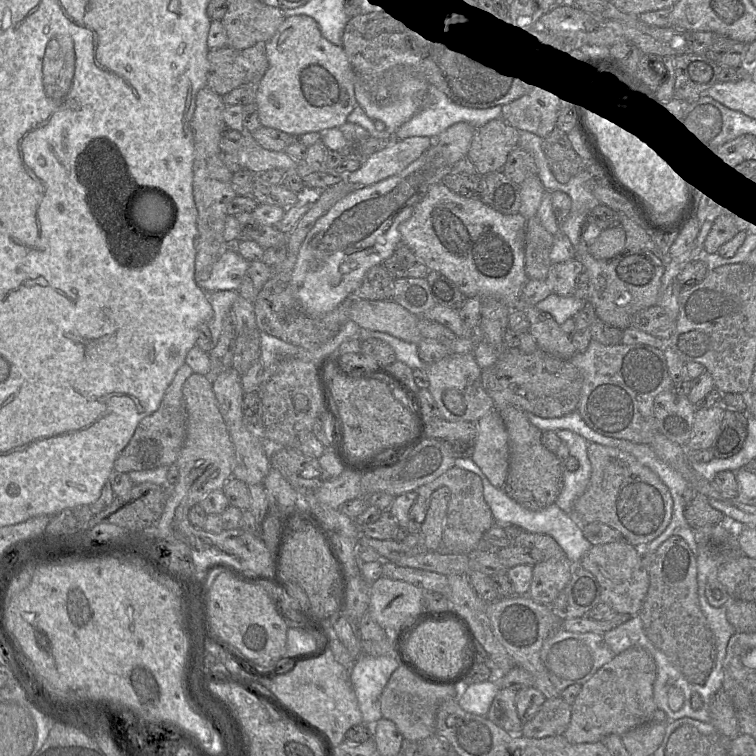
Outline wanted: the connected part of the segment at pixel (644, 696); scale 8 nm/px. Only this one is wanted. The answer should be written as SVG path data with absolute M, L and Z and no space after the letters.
M630 647L615 655L581 685L581 690L571 705L571 719L563 736L571 743L601 742L606 735L616 734L622 737L629 730L650 722L653 713L658 709L653 694L656 673L655 660L647 650L641 647Z

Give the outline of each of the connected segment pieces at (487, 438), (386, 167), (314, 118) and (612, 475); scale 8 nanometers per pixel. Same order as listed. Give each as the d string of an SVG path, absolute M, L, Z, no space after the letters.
M493 410L476 423L477 438L471 459L490 483L503 488L509 470L508 433L498 412Z
M424 136L393 141L381 151L362 160L360 168L349 173L346 180L360 187L392 177L417 160L432 144L433 140Z
M307 15L286 17L273 35L273 37L266 42L265 50L268 59L268 68L260 79L259 83L256 85L256 99L254 102L257 107L259 121L262 126L277 129L282 132L286 132L292 136L299 136L301 134L309 132L321 133L327 129L338 128L342 124L347 122L349 114L356 108L356 106L358 106L354 91L356 73L353 70L353 67L343 48L325 39L321 35L319 27L313 18Z
M590 442L587 448L591 476L584 493L573 505L580 524L600 522L619 531L627 543L644 547L660 536L671 522L673 499L659 476L637 458L618 448Z

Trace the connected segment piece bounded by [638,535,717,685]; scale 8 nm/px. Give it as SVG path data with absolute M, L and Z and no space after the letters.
M673 535L657 548L648 572L650 585L638 613L645 633L690 683L701 685L713 669L717 648L699 602L696 557L683 538Z

